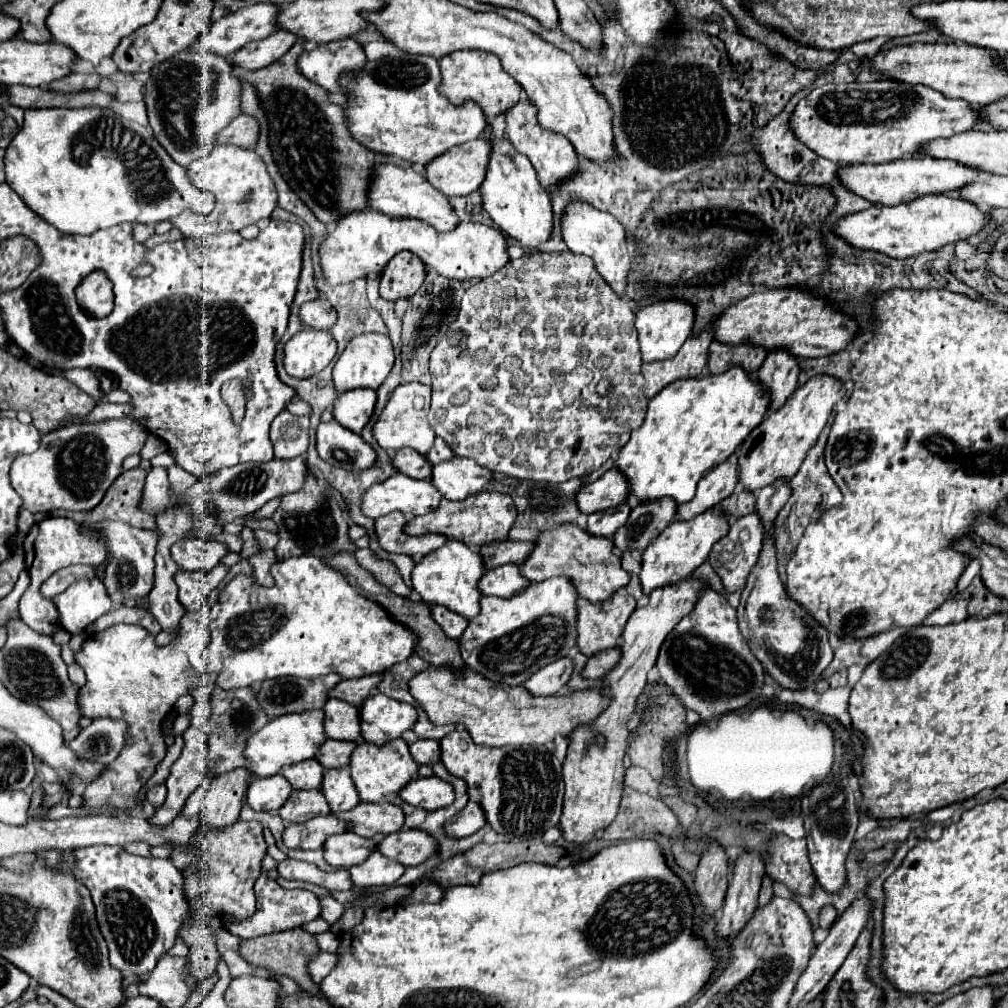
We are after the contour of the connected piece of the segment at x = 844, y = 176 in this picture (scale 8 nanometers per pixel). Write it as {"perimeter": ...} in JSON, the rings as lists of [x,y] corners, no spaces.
{"perimeter":[[[929,155],[897,159],[879,165],[849,165],[839,171],[839,177],[845,187],[855,191],[857,195],[877,203],[877,205],[899,205],[909,203],[923,195],[937,193],[955,193],[961,187],[973,183],[981,171],[977,167],[967,167],[963,163],[951,159],[935,159]]]}

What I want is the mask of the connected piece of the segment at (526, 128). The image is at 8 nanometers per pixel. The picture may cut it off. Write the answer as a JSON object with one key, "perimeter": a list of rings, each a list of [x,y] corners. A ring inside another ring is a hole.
{"perimeter":[[[525,97],[515,107],[511,107],[511,111],[505,113],[505,117],[507,117],[505,135],[509,137],[513,147],[533,163],[539,183],[547,191],[559,187],[565,179],[579,173],[579,159],[577,159],[575,147],[563,135],[549,135],[547,131],[541,131],[539,123],[537,123],[537,111],[533,111],[533,105]]]}

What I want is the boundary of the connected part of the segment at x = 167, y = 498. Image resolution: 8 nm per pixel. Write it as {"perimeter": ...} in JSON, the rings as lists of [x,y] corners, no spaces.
{"perimeter":[[[151,467],[145,489],[143,489],[143,509],[149,515],[159,515],[163,507],[167,507],[171,501],[181,501],[181,497],[175,497],[169,493],[169,481],[167,481],[167,467]]]}

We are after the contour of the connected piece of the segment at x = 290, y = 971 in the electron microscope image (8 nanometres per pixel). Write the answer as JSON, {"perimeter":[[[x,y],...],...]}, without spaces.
{"perimeter":[[[293,929],[293,931],[281,931],[281,933],[271,933],[271,935],[263,935],[263,937],[257,937],[257,939],[243,939],[241,941],[241,955],[253,965],[253,967],[263,967],[263,969],[269,969],[277,975],[287,975],[291,977],[303,991],[311,993],[311,995],[317,995],[317,997],[323,997],[323,991],[319,989],[319,985],[311,979],[307,967],[309,967],[309,961],[311,957],[319,955],[319,945],[317,945],[317,939],[313,933],[307,933],[305,929]]]}

